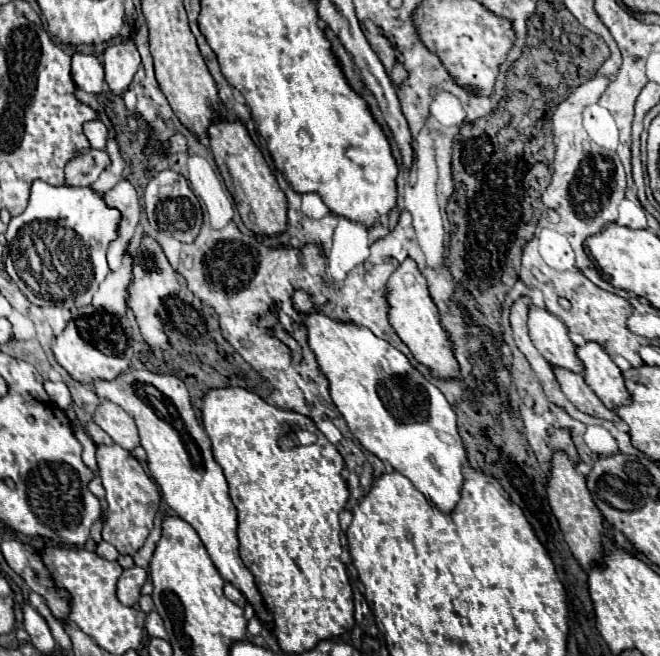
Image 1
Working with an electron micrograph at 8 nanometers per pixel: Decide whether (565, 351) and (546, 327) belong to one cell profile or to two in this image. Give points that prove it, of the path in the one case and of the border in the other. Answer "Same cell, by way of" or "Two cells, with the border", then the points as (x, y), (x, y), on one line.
Same cell, by way of (559, 336)

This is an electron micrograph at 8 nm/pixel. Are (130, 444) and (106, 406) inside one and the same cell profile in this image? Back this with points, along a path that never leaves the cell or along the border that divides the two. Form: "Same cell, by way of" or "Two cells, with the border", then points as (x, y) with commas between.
Same cell, by way of (132, 437)

